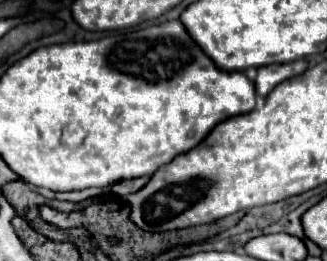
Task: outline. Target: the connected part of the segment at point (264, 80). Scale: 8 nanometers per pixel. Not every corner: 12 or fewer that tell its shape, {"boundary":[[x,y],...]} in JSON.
{"boundary":[[305,60],[257,70],[255,88],[267,96],[279,82],[307,70]]}

